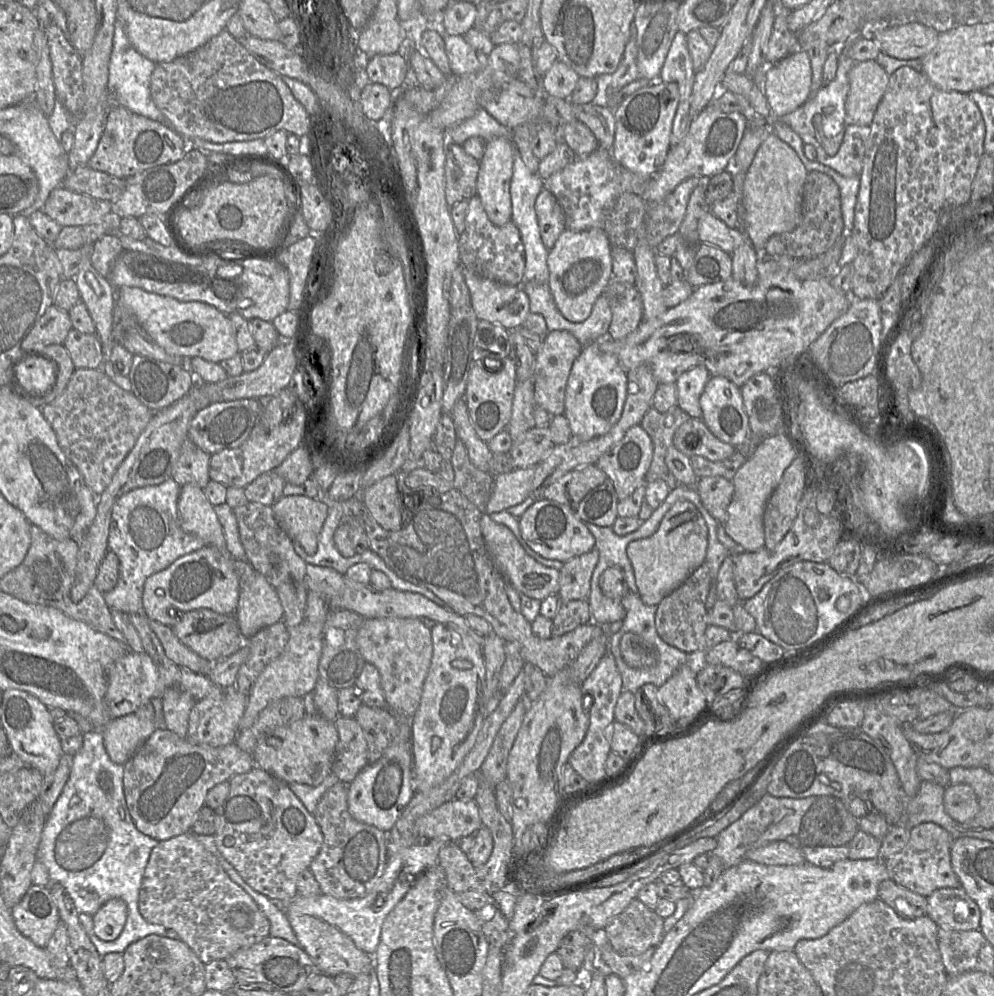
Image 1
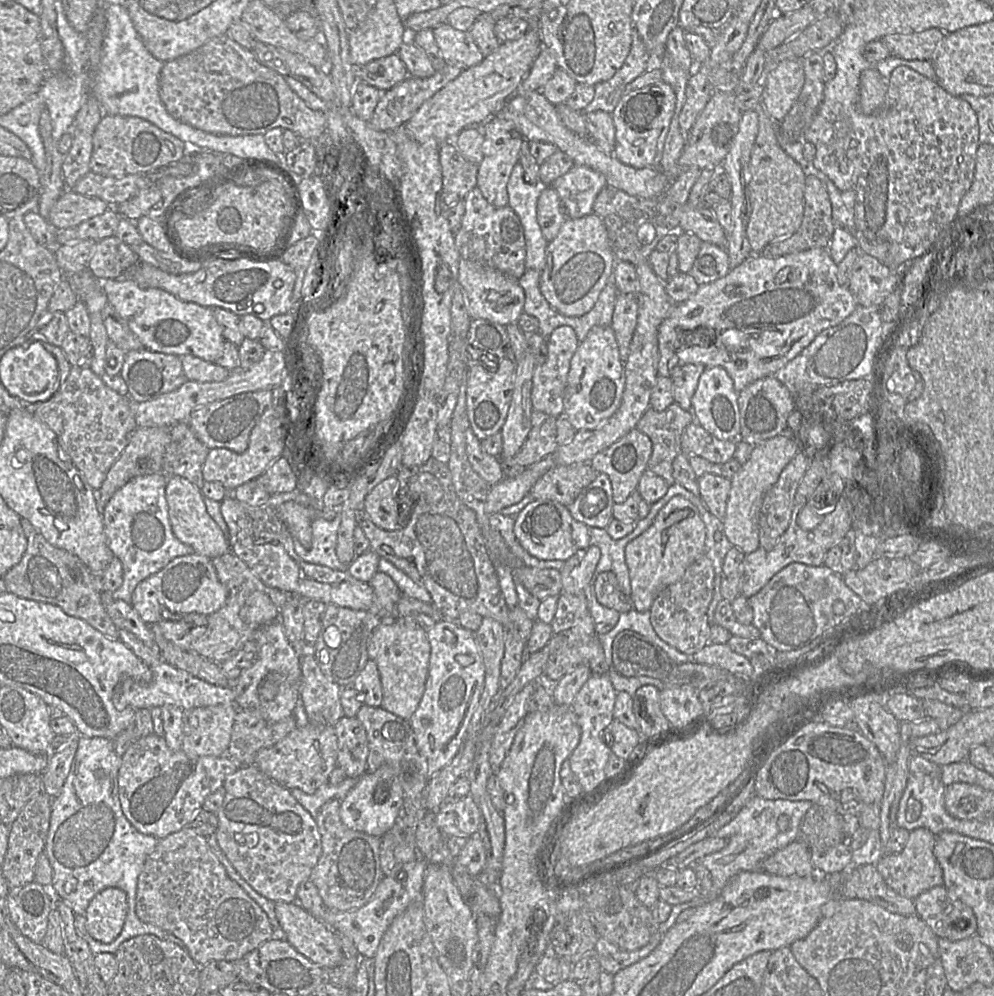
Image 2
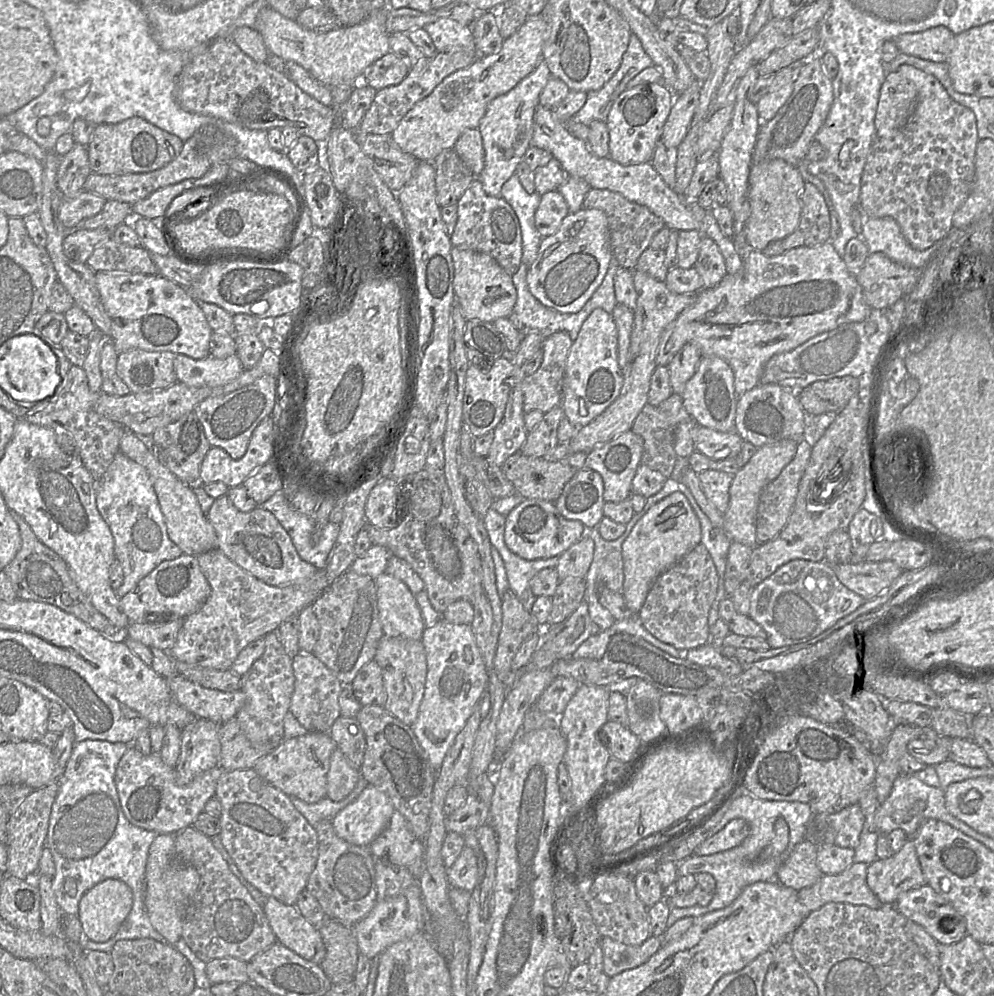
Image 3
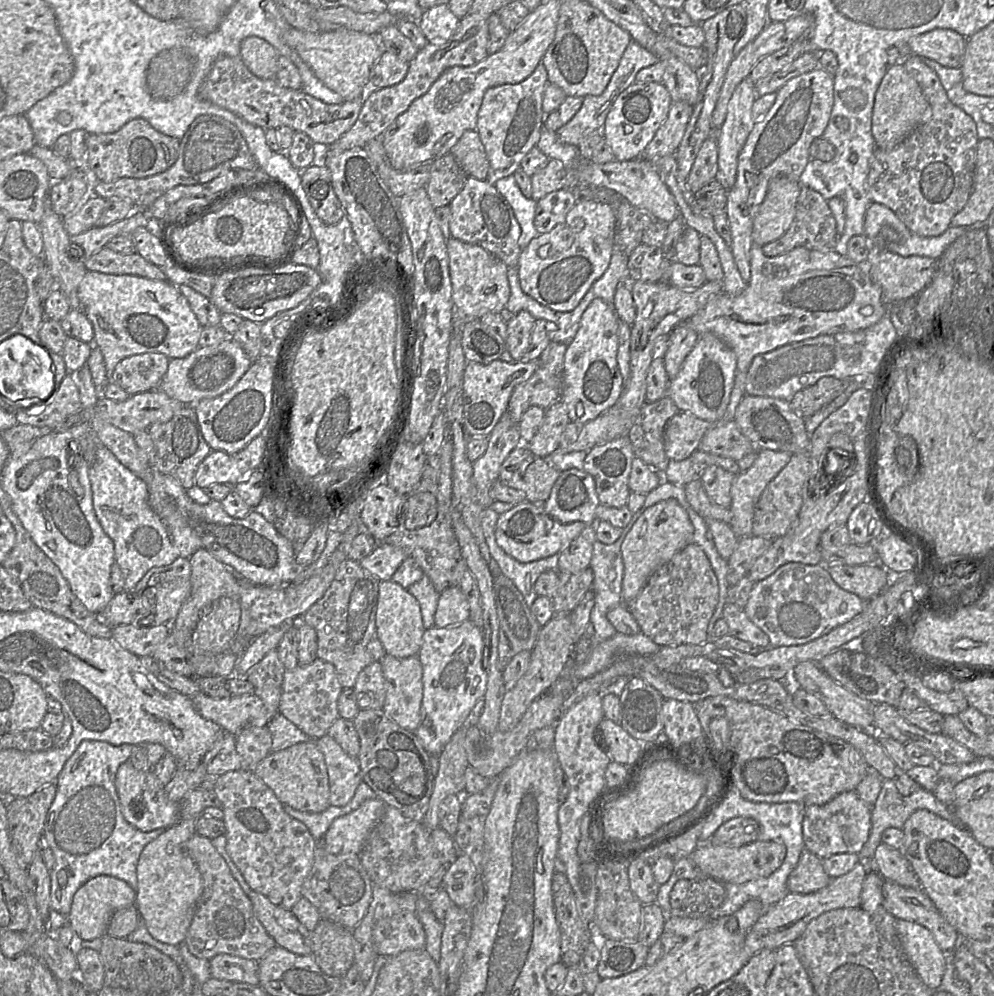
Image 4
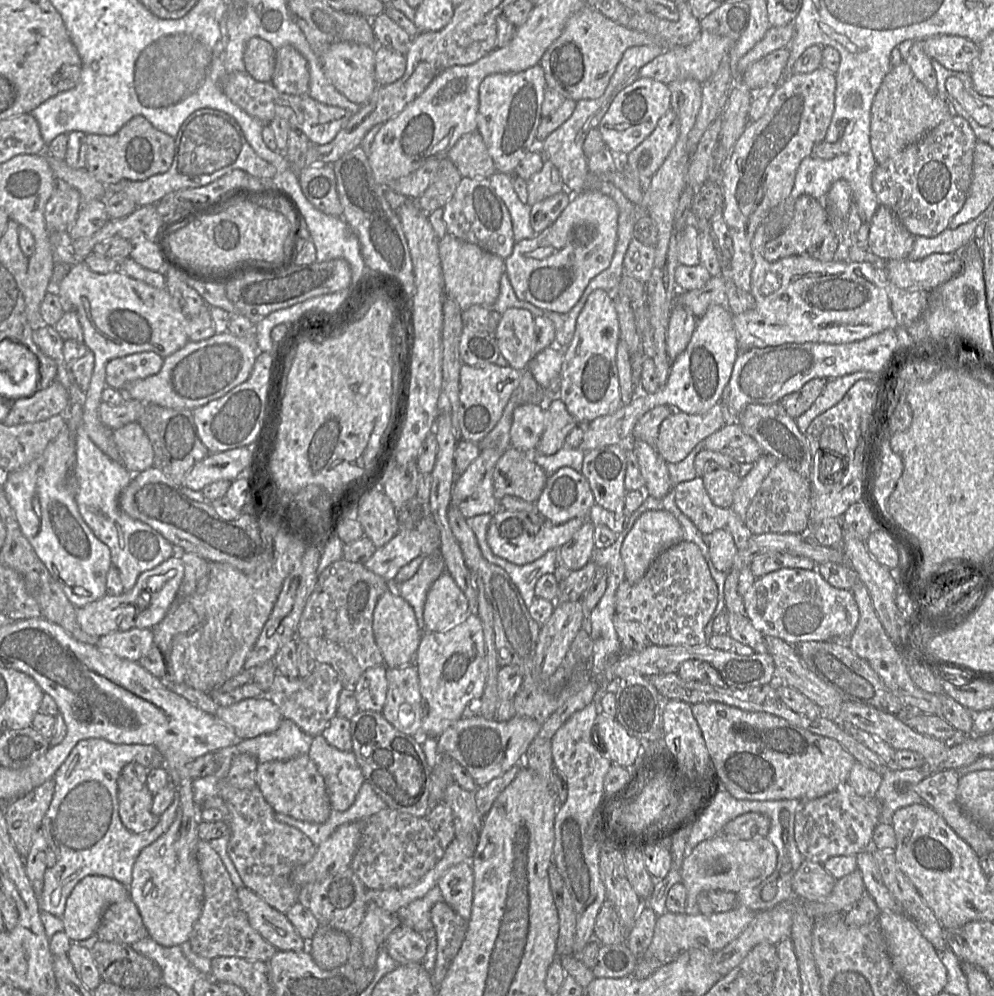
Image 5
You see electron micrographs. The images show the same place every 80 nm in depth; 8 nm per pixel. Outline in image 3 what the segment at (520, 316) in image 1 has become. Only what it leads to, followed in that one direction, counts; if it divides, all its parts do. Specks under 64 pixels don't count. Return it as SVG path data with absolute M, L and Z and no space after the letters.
M452 247L454 268L453 288L456 303L467 321L481 320L493 323L498 318L509 318L517 299L517 291L509 275L487 254Z

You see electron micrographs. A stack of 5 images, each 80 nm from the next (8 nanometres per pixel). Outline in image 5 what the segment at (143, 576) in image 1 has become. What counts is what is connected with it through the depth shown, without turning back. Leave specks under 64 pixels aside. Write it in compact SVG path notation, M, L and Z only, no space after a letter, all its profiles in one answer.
M83 424L76 434L76 465L74 474L77 480L75 500L79 512L95 536L111 551L112 565L117 567L124 586L130 591L138 577L168 558L180 556L178 551L162 534L146 523L133 519L119 507L119 496L130 484L134 474L121 462L106 455L89 437Z

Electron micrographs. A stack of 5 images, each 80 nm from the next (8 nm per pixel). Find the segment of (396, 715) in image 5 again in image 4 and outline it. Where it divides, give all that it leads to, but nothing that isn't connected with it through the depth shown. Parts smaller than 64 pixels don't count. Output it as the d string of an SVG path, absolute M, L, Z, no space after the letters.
M388 654L379 661L385 679L384 713L400 727L415 732L421 722L423 668L417 655L397 658Z

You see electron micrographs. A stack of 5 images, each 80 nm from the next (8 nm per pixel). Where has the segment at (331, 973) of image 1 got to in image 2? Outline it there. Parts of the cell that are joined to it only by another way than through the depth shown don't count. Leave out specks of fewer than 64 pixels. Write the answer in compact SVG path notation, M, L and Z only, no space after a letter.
M297 901L292 903L275 902L275 914L285 934L285 940L300 954L324 970L333 968L341 962L343 954L339 939L334 931L324 922L308 913Z

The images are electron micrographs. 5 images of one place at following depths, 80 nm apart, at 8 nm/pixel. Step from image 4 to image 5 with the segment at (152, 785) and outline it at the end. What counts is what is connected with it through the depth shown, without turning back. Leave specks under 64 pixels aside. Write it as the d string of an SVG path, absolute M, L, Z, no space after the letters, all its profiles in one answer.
M118 778L119 816L124 826L134 833L153 829L160 820L151 811L154 795L146 784Z

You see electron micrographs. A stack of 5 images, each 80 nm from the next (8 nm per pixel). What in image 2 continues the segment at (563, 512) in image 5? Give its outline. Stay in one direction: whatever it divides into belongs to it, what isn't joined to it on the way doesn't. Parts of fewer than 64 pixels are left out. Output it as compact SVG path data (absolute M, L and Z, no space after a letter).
M598 473L595 480L585 487L567 508L576 521L585 524L587 527L606 529L613 519L614 503L611 481L607 475Z

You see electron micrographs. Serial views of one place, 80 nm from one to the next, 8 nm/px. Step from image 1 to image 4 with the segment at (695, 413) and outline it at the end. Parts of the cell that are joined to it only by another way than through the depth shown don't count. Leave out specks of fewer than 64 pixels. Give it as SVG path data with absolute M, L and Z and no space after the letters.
M688 323L676 326L668 335L668 347L663 361L670 380L676 377L687 355L694 348L699 336Z

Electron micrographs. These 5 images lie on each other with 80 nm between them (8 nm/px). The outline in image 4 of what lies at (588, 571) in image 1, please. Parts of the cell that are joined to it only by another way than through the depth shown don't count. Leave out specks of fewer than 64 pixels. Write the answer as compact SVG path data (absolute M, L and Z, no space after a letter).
M586 525L581 534L559 553L557 571L578 573L590 567L595 540L595 525Z

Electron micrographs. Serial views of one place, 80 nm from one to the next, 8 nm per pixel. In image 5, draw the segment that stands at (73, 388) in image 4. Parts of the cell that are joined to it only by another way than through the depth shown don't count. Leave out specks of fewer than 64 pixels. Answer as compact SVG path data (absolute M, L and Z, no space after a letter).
M54 381L46 389L40 389L29 397L11 401L10 411L2 423L11 426L44 421L63 413L69 402L68 390Z

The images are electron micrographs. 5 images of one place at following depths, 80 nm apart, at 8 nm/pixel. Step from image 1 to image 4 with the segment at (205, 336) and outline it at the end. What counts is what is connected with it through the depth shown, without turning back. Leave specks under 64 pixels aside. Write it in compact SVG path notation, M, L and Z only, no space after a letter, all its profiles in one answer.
M87 271L77 296L80 309L93 326L94 345L102 352L109 381L115 366L125 357L162 353L169 359L184 358L199 347L202 326L187 299L167 280Z

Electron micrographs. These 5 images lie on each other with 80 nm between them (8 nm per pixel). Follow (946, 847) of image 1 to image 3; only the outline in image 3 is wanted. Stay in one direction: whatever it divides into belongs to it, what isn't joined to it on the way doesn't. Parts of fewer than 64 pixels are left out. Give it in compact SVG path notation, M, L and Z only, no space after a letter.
M912 836L901 850L868 866L867 886L883 903L894 905L901 893L927 885Z

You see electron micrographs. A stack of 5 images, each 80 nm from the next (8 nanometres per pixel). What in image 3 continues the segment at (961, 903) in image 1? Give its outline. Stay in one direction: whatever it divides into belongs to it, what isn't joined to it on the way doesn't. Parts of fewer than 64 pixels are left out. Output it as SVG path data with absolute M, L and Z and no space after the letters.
M929 885L901 893L891 906L922 926L939 944L956 944L968 936L964 917Z

